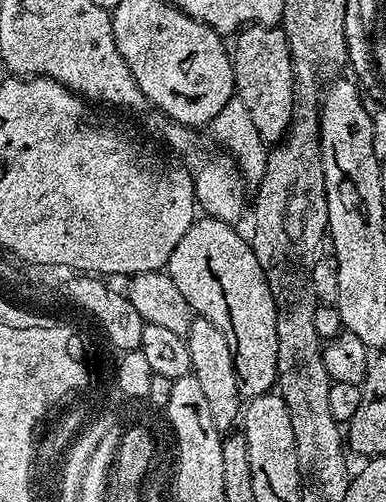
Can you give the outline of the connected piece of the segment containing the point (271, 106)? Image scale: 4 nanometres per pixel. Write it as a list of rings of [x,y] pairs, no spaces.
[[[248,25],[234,36],[233,42],[236,96],[244,102],[263,141],[273,145],[290,131],[295,112],[296,82],[286,33],[279,25]]]

